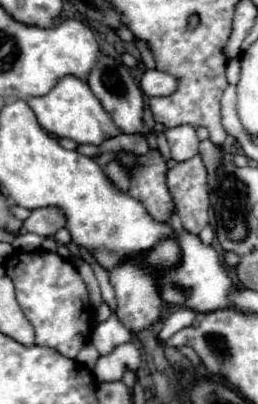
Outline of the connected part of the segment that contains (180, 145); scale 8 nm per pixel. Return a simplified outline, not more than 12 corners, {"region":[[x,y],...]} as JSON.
{"region":[[193,126],[165,130],[177,162],[197,154],[199,138]]}

